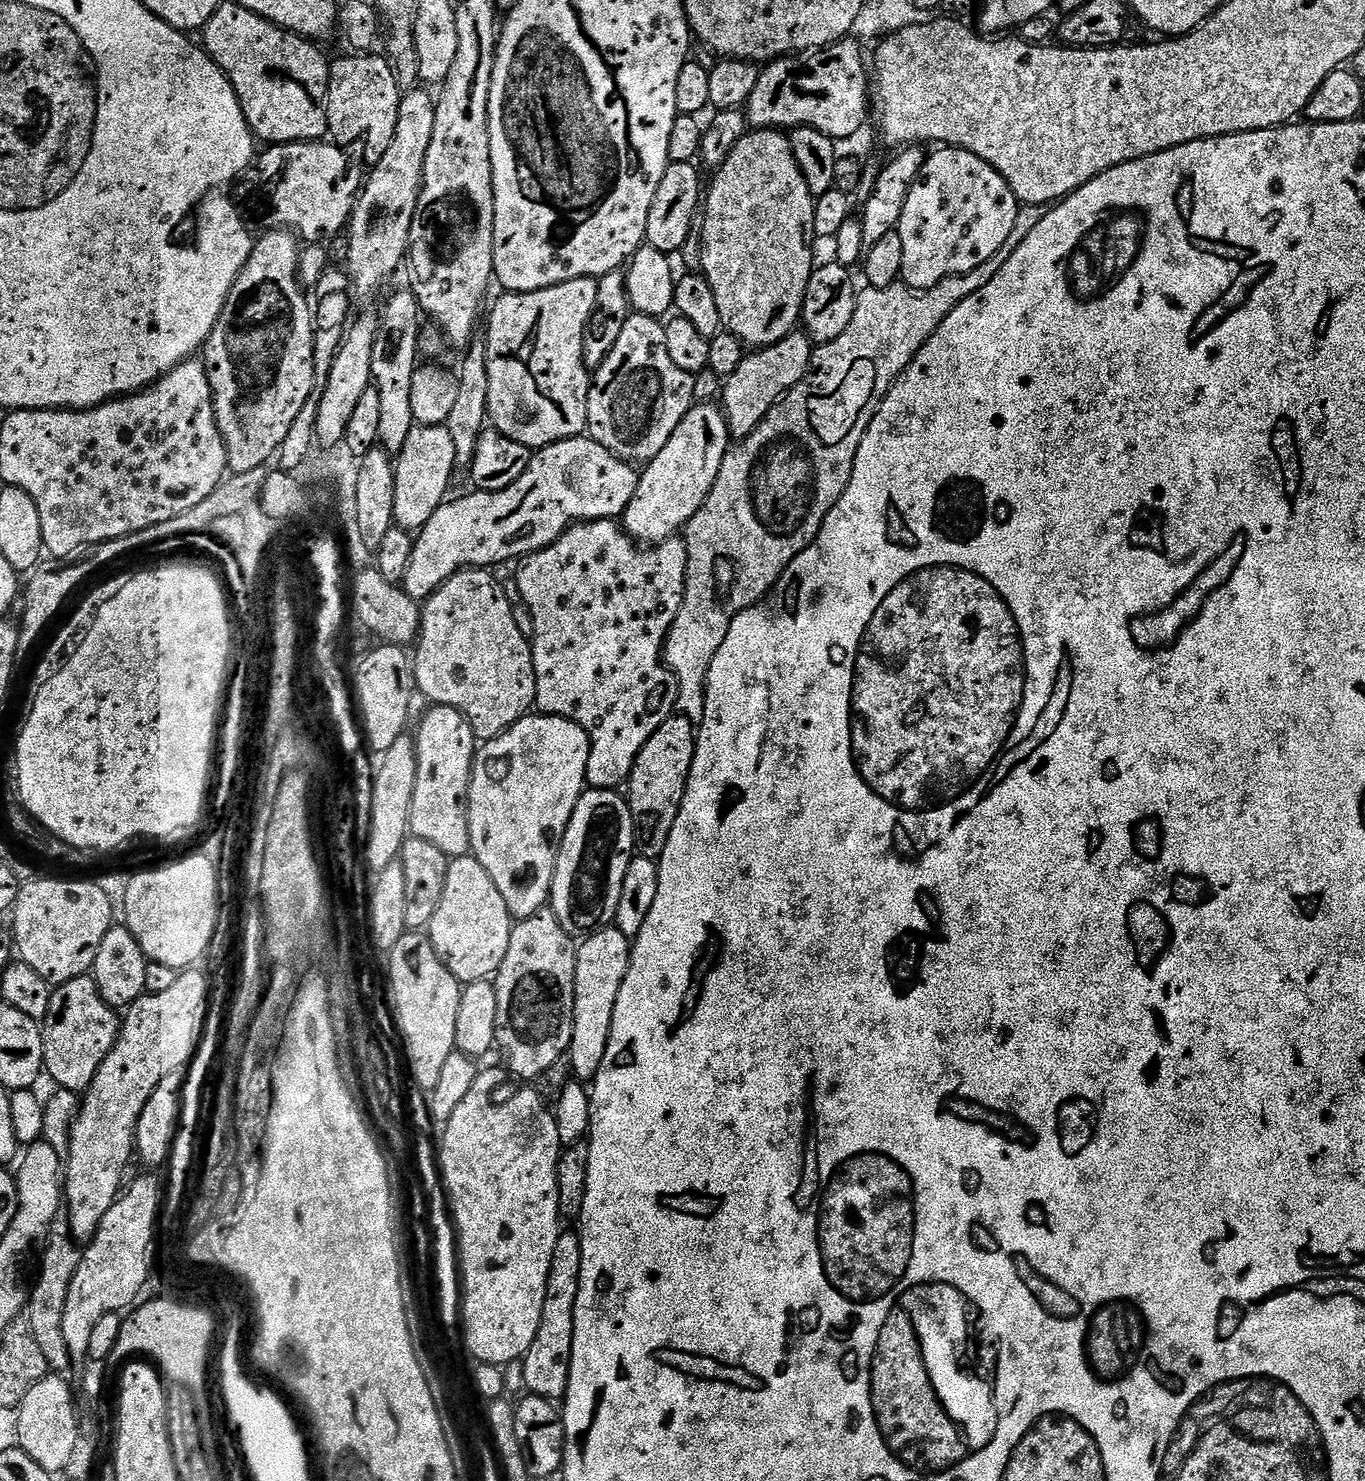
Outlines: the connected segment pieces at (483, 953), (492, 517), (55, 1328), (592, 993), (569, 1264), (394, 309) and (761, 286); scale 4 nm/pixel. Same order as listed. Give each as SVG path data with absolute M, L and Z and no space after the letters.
M475 856L455 857L448 865L442 902L438 902L438 910L434 910L426 935L461 985L495 977L502 958L506 958L506 950L510 950L513 923L506 902L502 902L502 894L498 894L498 886L494 886L494 878L486 874Z
M581 434L571 440L548 444L533 455L522 478L506 486L506 490L476 490L473 491L473 496L464 496L453 504L445 502L438 510L434 510L432 517L424 523L424 527L419 529L415 537L408 569L402 581L404 593L417 602L423 602L465 566L492 566L488 564L500 564L503 560L515 561L550 546L577 522L623 517L630 498L634 498L634 490L639 481L640 477L633 465L627 460L619 460L614 454L610 454L610 450L606 450L606 446L594 442L587 435Z
M53 1235L47 1241L48 1249L44 1252L44 1261L40 1264L40 1281L36 1284L36 1293L30 1296L27 1307L33 1309L32 1326L34 1337L39 1348L46 1354L46 1361L52 1370L64 1370L70 1361L70 1353L66 1346L66 1334L62 1334L62 1314L66 1310L66 1298L70 1290L70 1282L80 1265L82 1255L77 1241L67 1235Z
M605 926L585 935L576 950L574 970L574 1022L572 1041L566 1053L567 1063L572 1063L572 1072L577 1081L595 1081L598 1066L606 1054L610 1042L610 1026L614 1018L614 1006L618 1002L618 990L626 978L630 966L633 941L615 926Z
M561 1231L558 1238L558 1246L554 1246L554 1258L550 1258L550 1274L546 1278L546 1302L542 1302L542 1322L538 1322L538 1334L534 1334L534 1342L530 1342L530 1350L523 1358L522 1367L524 1367L524 1384L528 1387L527 1391L534 1396L541 1396L543 1400L553 1402L563 1401L568 1383L570 1382L570 1362L572 1361L572 1351L574 1350L574 1302L578 1302L578 1286L580 1285L580 1275L582 1274L582 1246L580 1245L579 1235L575 1231Z
M415 291L396 292L384 304L384 313L379 313L376 325L376 337L374 338L374 350L372 351L372 384L378 390L378 403L382 405L382 418L380 419L379 443L392 454L399 453L402 446L406 446L406 438L414 426L410 404L410 388L414 374L418 367L418 353L420 352L420 334L422 331L422 309L420 297Z
M752 130L736 143L734 150L724 160L721 168L715 169L712 185L707 185L706 199L702 204L702 224L704 229L700 232L700 264L702 275L708 279L710 290L714 290L714 302L718 302L718 314L723 331L731 332L741 345L752 350L769 348L774 342L786 338L791 332L797 331L802 320L804 310L804 295L808 279L812 277L814 261L812 261L812 244L808 236L813 235L814 210L816 201L812 191L806 186L806 178L802 178L802 172L798 170L798 162L792 153L792 141L780 130Z

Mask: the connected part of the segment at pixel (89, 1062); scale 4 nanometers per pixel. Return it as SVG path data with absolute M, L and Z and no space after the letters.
M91 975L59 985L53 991L48 1015L42 1021L44 1072L52 1075L53 1085L77 1094L88 1089L120 1037L121 1023L117 1009L105 1002Z

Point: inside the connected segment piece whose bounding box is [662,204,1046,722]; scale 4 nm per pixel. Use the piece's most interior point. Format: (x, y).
(771, 497)

